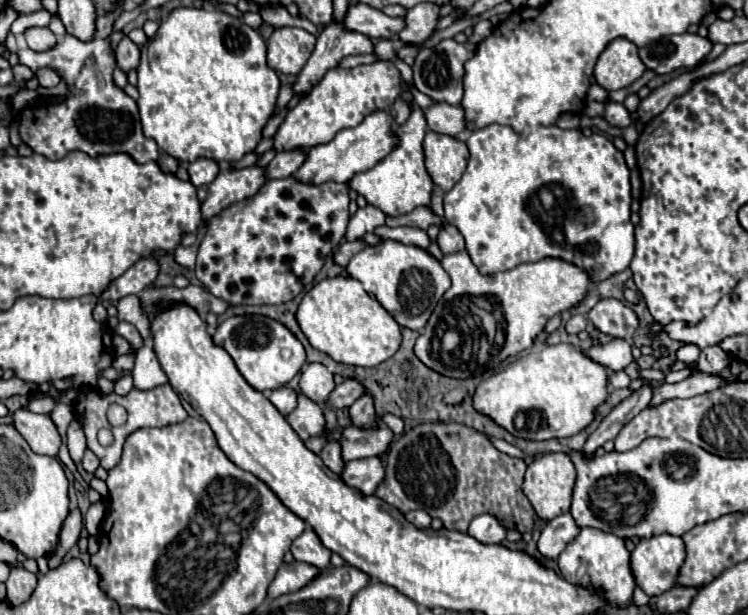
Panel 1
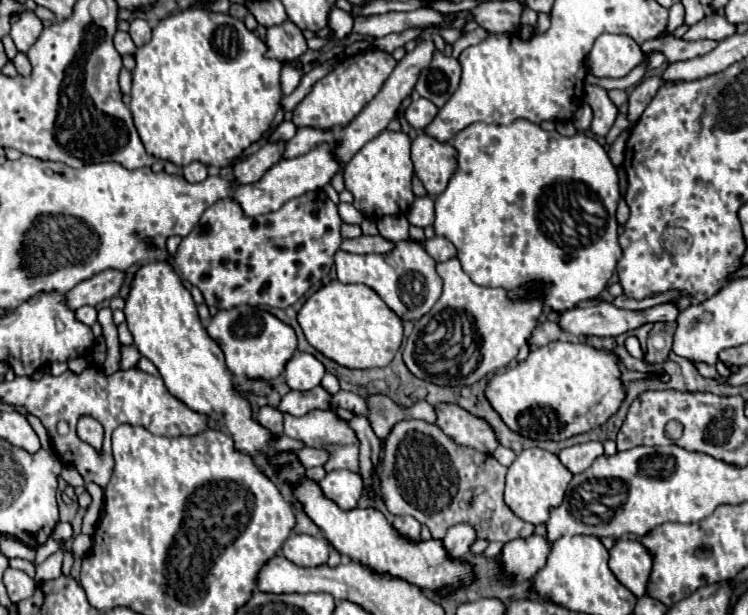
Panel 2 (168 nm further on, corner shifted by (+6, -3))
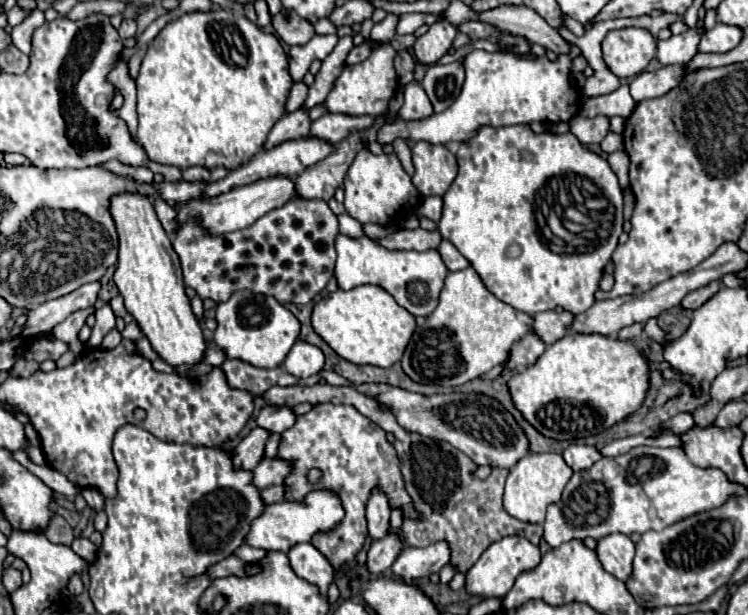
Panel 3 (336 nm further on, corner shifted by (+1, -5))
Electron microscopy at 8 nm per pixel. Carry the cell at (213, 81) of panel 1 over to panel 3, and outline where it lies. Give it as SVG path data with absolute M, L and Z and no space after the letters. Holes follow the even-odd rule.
M229 10L183 14L165 24L141 62L136 78L137 140L147 156L159 164L171 164L181 170L189 166L225 166L233 170L249 162L263 148L273 124L285 114L291 86L287 54L277 36L265 34L257 24L245 16L233 16Z

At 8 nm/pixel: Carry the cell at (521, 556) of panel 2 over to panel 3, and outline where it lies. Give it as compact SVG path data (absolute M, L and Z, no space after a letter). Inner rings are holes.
M507 536L505 540L499 540L497 544L491 544L481 558L477 560L477 564L473 564L467 572L467 592L473 596L485 596L485 598L503 598L515 584L517 576L523 572L529 572L533 568L537 568L541 562L541 550L539 546L531 544L529 540L521 538L521 536Z

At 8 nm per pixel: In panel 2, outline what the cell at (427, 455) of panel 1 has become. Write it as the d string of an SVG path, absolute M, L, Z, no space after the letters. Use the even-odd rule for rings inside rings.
M402 420L392 426L392 432L384 444L382 466L378 470L380 492L386 502L386 508L392 514L408 514L420 524L428 526L432 538L444 538L446 530L454 524L470 524L476 530L476 536L488 542L510 542L514 538L528 538L534 534L534 524L520 520L504 504L504 478L506 466L496 462L490 454L482 454L472 448L454 444L438 426L424 420Z

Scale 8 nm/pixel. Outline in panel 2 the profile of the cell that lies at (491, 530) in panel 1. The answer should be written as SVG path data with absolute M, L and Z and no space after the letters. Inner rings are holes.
M456 524L452 526L446 536L442 538L444 542L444 550L448 550L448 554L452 554L452 558L464 558L470 554L470 546L476 540L476 532L472 526L468 524Z

